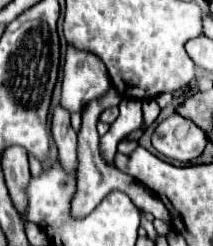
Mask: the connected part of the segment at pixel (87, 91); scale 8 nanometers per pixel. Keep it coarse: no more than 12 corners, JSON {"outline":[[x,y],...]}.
{"outline":[[69,46],[61,106],[81,114],[111,80],[101,58]]}

